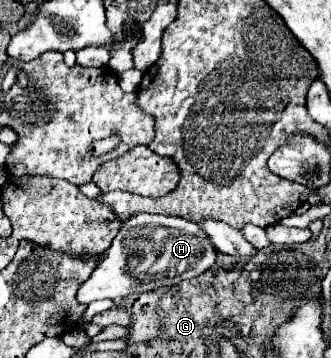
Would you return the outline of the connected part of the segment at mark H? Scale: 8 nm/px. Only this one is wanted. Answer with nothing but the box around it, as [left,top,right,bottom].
[77,213,215,301]

